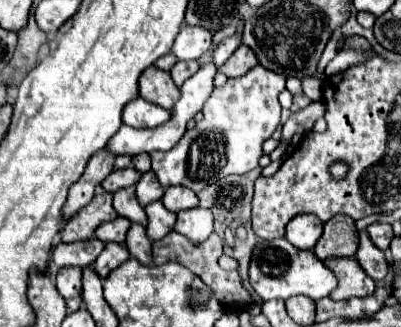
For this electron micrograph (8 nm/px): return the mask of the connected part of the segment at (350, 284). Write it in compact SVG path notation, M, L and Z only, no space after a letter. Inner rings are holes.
M334 257L324 261L328 269L338 277L338 289L330 293L332 299L350 299L350 297L368 297L374 293L376 283L370 279L354 257Z

